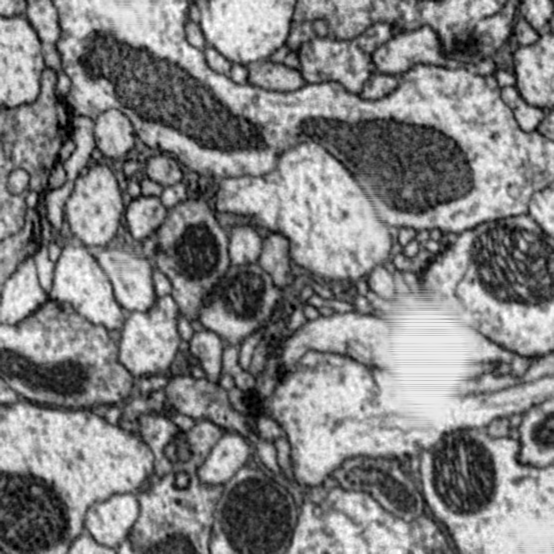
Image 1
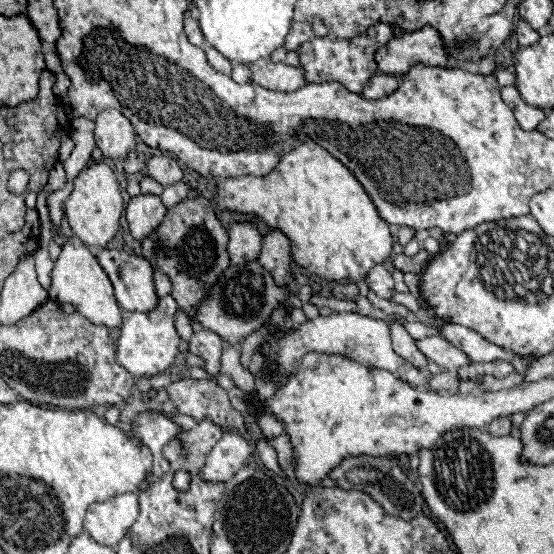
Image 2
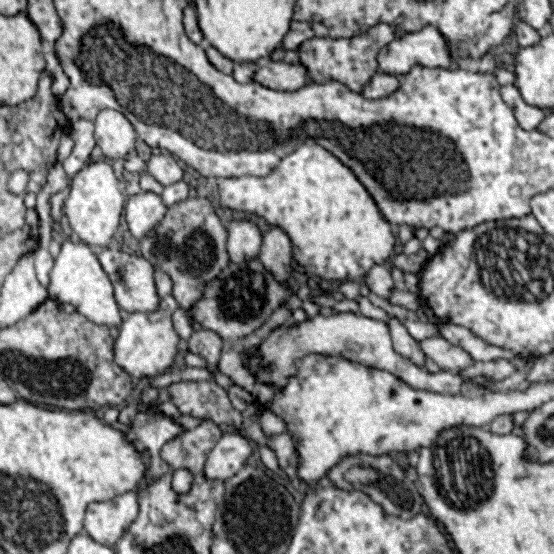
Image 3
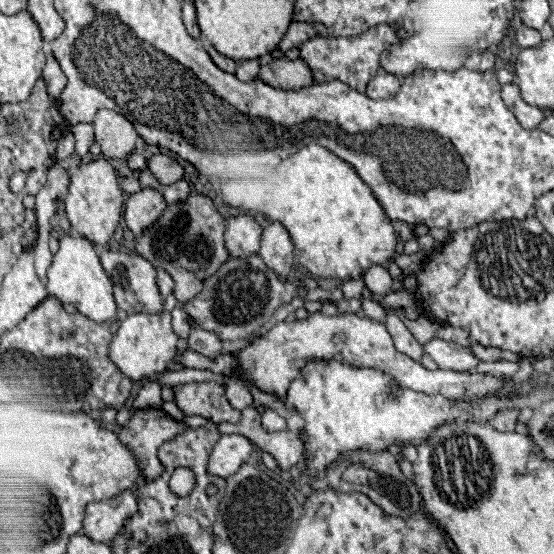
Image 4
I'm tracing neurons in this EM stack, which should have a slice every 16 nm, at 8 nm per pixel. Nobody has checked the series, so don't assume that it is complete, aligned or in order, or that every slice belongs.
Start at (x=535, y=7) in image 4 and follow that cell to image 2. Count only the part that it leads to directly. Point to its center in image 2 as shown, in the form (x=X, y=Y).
(x=537, y=9)

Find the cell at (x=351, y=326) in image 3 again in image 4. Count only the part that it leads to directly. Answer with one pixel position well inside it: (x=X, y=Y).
(x=273, y=362)

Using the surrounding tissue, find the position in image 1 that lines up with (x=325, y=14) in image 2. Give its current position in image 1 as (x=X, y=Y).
(x=325, y=14)

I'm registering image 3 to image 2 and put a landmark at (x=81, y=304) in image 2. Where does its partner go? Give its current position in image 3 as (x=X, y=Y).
(x=81, y=304)

